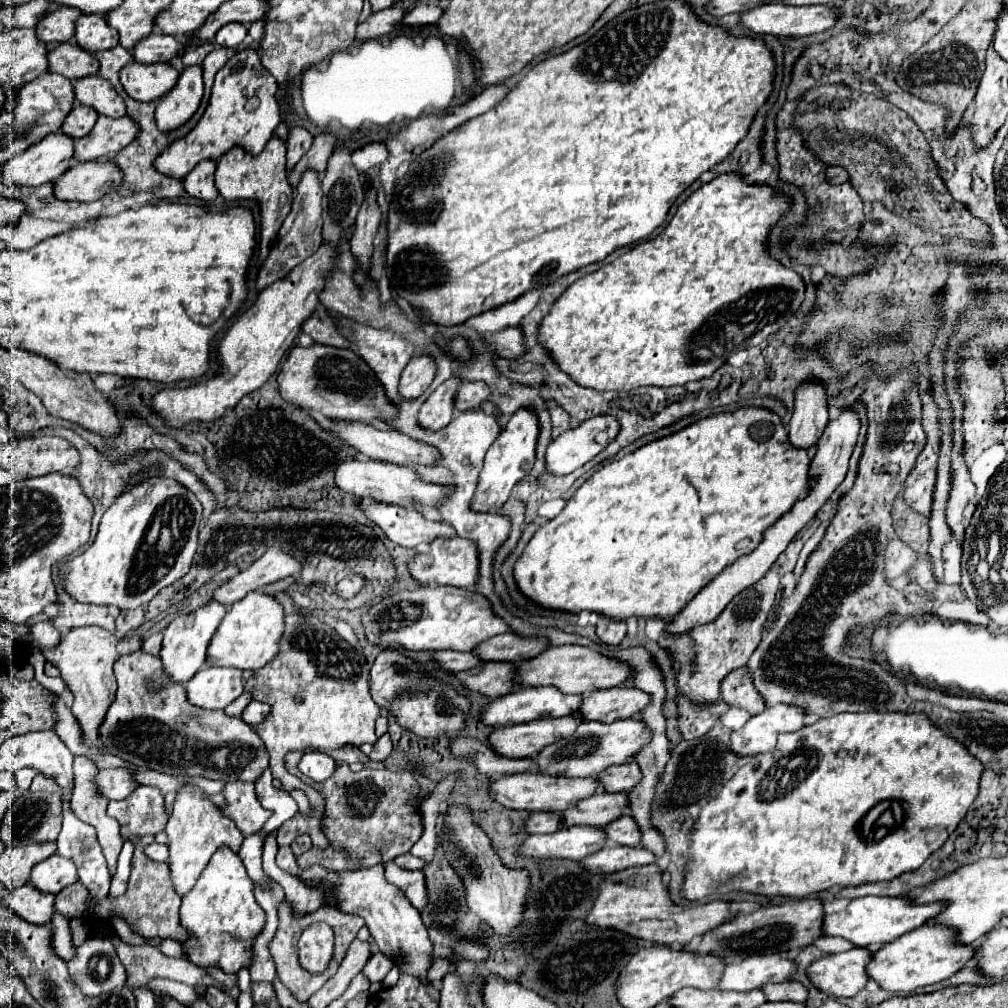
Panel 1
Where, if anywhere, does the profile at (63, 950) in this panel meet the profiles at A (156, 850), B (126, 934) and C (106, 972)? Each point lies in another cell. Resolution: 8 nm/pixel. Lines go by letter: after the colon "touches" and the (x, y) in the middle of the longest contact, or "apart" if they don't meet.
A: apart
B: apart
C: touches (73, 957)

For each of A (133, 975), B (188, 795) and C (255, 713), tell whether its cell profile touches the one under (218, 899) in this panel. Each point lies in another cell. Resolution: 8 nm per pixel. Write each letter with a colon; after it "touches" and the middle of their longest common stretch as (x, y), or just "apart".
A: touches (192, 963)
B: touches (206, 866)
C: apart

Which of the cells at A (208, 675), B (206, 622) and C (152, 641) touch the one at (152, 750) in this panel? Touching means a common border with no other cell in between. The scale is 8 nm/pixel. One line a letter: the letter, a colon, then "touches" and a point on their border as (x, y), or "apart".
A: touches (196, 705)
B: touches (162, 667)
C: touches (148, 652)

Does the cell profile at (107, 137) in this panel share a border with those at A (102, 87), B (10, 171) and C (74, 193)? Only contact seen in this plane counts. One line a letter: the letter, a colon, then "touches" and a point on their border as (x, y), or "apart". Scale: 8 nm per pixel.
A: touches (111, 117)
B: touches (73, 151)
C: touches (93, 159)

